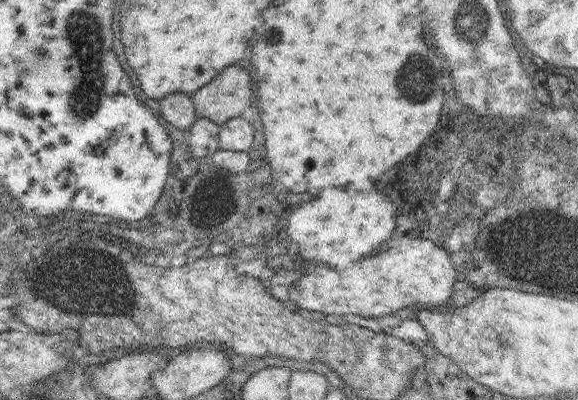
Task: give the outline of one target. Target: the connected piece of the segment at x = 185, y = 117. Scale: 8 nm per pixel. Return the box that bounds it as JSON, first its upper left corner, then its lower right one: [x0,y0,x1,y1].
[159,93,197,131]

